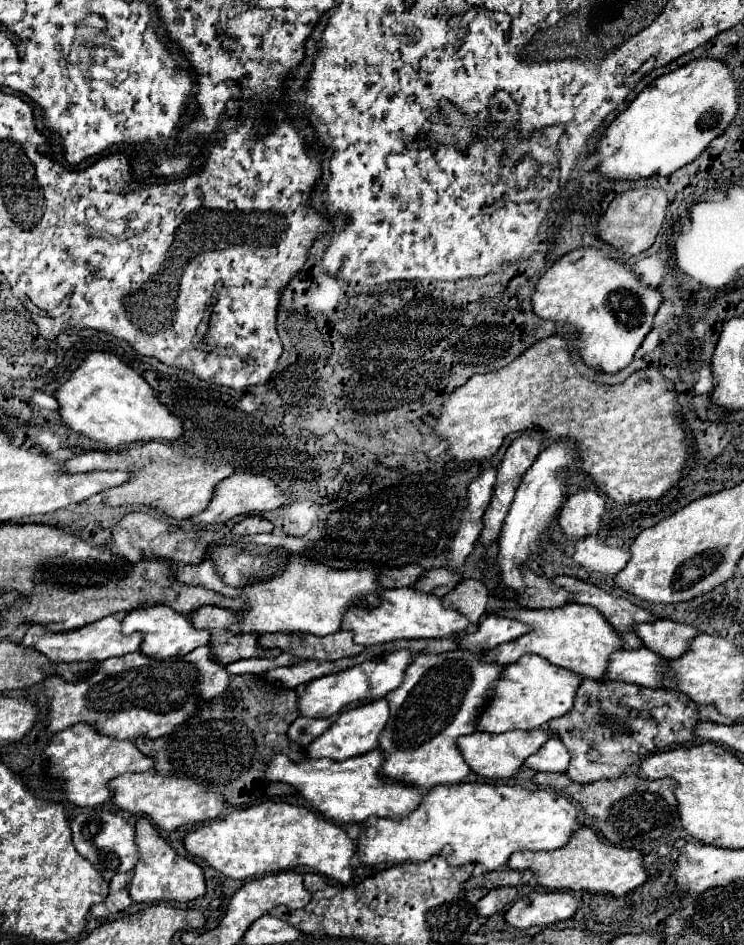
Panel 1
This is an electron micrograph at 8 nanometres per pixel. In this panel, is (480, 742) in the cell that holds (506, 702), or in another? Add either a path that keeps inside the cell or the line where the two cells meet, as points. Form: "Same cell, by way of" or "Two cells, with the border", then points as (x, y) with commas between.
Two cells, with the border (477, 731), (499, 734), (504, 733), (505, 731), (530, 731), (545, 727)

